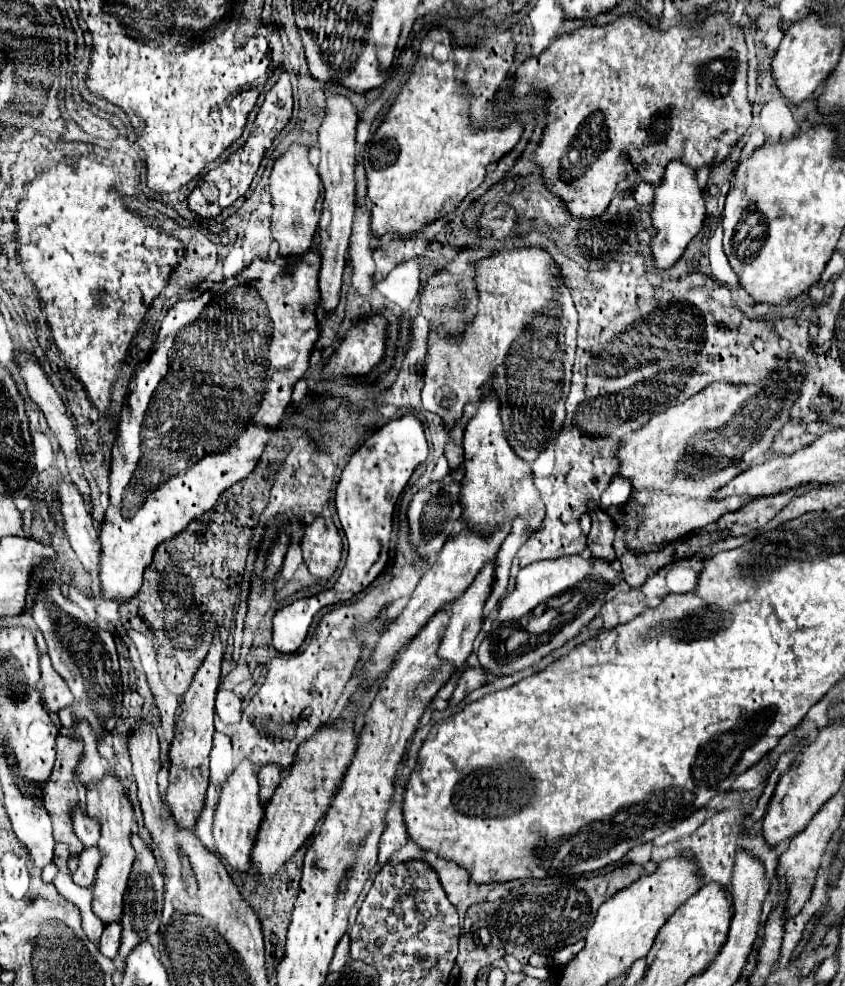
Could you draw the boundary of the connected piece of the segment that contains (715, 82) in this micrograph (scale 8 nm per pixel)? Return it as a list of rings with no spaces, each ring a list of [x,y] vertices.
[[[715,12],[707,16],[703,22],[673,26],[669,30],[657,30],[643,18],[625,14],[609,24],[601,24],[601,26],[587,24],[569,34],[561,34],[557,40],[551,42],[547,50],[523,62],[515,72],[517,80],[529,82],[535,86],[535,90],[547,90],[553,96],[553,104],[549,106],[549,124],[543,132],[543,142],[535,150],[533,160],[543,168],[547,186],[563,198],[563,202],[569,206],[573,214],[583,216],[583,218],[599,216],[609,206],[609,202],[613,200],[617,192],[635,190],[639,182],[659,182],[663,178],[665,166],[671,160],[681,160],[685,164],[691,164],[695,170],[699,170],[703,164],[715,166],[721,160],[725,160],[731,146],[745,134],[745,130],[751,124],[751,104],[747,100],[747,70],[749,70],[749,60],[747,60],[745,30],[741,26],[731,24],[729,16],[723,12]]]

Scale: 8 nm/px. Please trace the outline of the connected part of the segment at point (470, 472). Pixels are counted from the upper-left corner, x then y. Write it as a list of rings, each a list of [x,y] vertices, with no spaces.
[[[495,392],[483,396],[477,402],[477,414],[469,420],[463,436],[465,448],[465,476],[461,480],[461,504],[463,504],[463,520],[475,528],[477,532],[491,534],[505,520],[513,520],[523,516],[529,520],[531,528],[537,530],[545,508],[539,496],[539,490],[531,480],[531,466],[521,460],[515,450],[509,446],[507,436],[501,424],[501,402]]]

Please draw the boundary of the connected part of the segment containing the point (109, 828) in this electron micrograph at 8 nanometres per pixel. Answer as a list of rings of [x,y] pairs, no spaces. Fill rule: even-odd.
[[[107,768],[105,776],[99,782],[87,786],[87,812],[101,822],[99,848],[103,852],[103,862],[97,870],[95,888],[93,888],[93,912],[105,924],[109,924],[109,922],[121,920],[123,896],[125,896],[131,866],[135,862],[135,850],[131,848],[131,834],[135,830],[133,802],[125,792],[123,782],[117,778],[117,774],[111,768]]]

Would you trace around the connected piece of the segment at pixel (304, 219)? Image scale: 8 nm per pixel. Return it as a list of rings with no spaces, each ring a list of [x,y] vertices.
[[[293,142],[285,154],[281,154],[271,170],[271,200],[273,200],[273,240],[279,242],[279,254],[305,254],[313,244],[313,234],[321,216],[321,176],[309,160],[309,148],[301,142]]]

